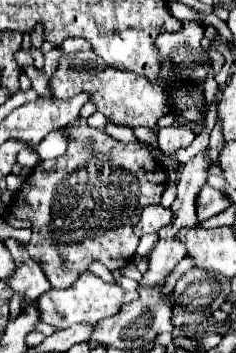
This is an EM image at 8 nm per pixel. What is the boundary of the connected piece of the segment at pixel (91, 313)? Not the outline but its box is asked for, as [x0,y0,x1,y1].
[37,272,137,330]

